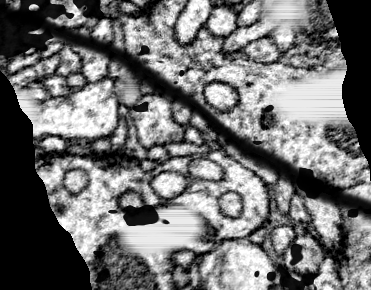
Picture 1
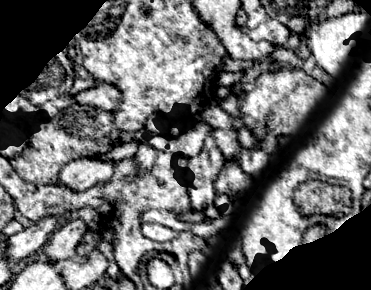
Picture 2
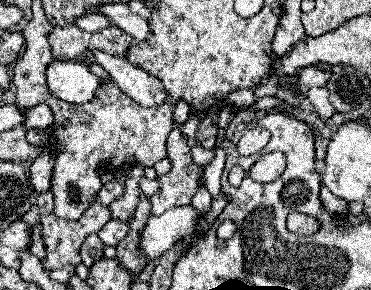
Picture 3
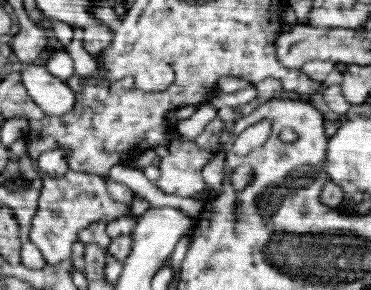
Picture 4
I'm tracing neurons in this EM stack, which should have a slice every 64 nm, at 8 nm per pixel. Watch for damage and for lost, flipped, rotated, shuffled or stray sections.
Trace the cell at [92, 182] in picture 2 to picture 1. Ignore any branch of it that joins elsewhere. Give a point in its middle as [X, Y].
[201, 5]

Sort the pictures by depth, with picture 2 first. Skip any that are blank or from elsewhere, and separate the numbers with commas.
2, 3, 4, 1

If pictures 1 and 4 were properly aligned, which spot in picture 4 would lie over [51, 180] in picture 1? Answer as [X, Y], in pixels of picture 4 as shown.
[198, 289]

